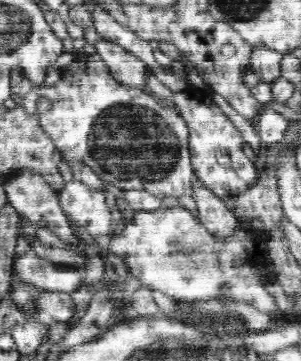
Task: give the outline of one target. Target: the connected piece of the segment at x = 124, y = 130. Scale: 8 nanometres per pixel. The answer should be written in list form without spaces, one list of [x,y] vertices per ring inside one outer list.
[[[97,52],[77,55],[74,61],[61,68],[61,77],[54,86],[33,87],[21,100],[21,104],[30,116],[34,116],[38,114],[36,106],[40,98],[46,98],[52,103],[49,111],[38,114],[39,124],[60,151],[63,162],[81,162],[89,166],[103,181],[122,191],[145,190],[160,201],[184,196],[186,188],[192,187],[195,178],[189,149],[189,128],[184,117],[149,92],[116,80]]]

